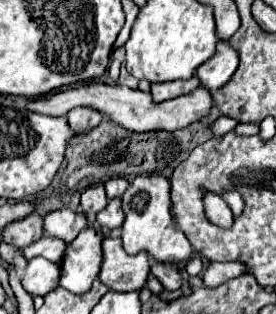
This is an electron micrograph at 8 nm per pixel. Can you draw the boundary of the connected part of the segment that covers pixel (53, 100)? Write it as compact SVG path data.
M95 80L95 82L89 82L89 84L79 84L75 88L59 90L59 92L45 96L45 98L35 98L35 100L27 102L29 110L33 110L37 114L47 114L47 116L65 116L75 106L95 108L95 110L107 114L111 118L111 122L121 124L123 128L133 130L133 132L149 132L149 130L169 130L169 132L173 132L173 130L187 128L193 122L199 122L201 118L205 118L213 108L213 96L207 88L199 86L191 94L155 104L151 94L145 94L141 90L131 90L127 86L111 86L111 84Z

